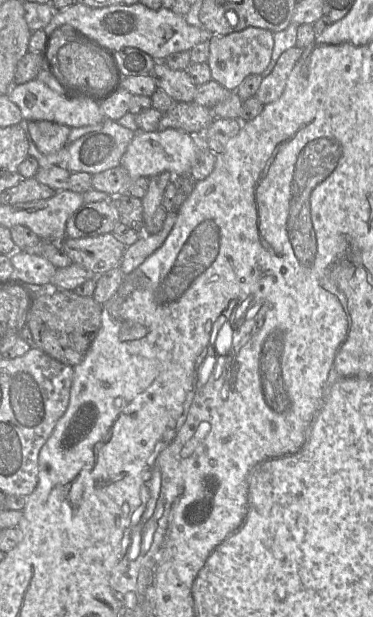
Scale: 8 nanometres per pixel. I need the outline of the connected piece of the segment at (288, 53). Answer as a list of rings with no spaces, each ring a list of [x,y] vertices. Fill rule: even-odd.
[[[297,46],[284,51],[271,73],[263,78],[254,96],[264,105],[276,101],[282,95],[288,77],[302,53],[303,49]]]

